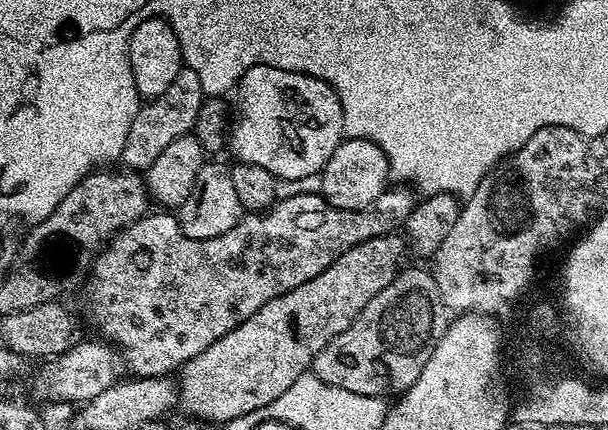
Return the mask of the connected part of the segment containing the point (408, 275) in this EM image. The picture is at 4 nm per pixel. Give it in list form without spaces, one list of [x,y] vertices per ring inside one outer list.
[[[429,269],[405,270],[395,274],[388,288],[376,292],[364,312],[314,358],[312,373],[324,384],[381,399],[386,394],[400,396],[416,384],[420,372],[424,372],[424,364],[428,364],[436,344],[444,336],[448,307]]]

